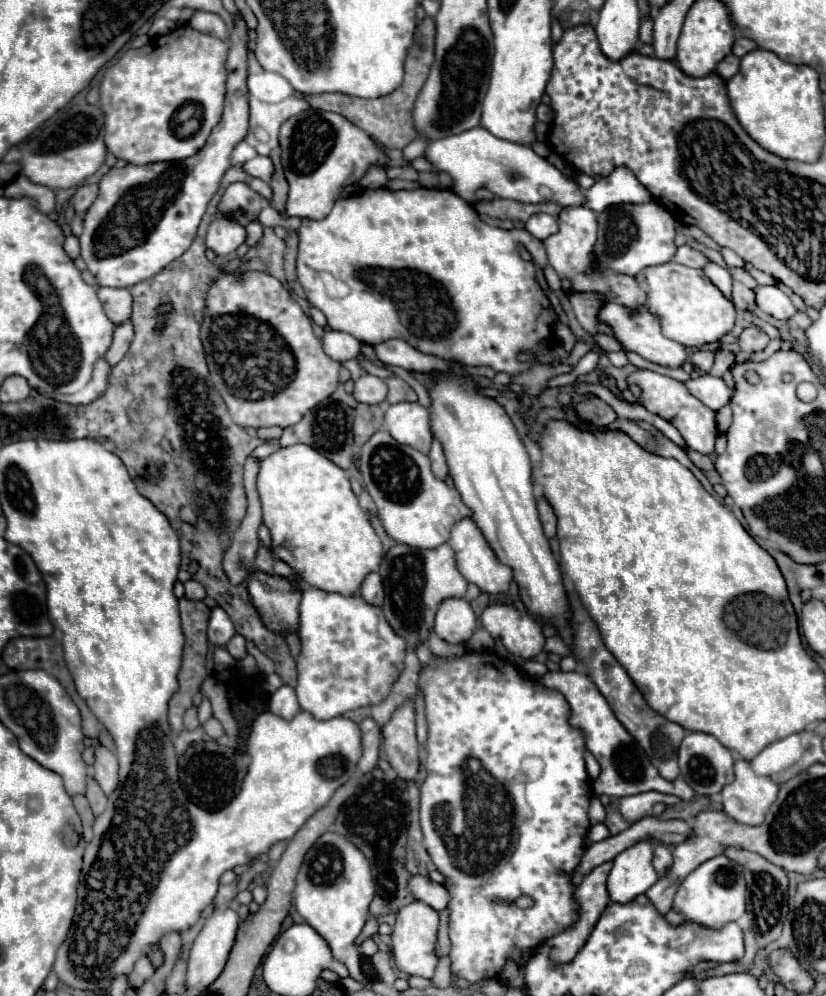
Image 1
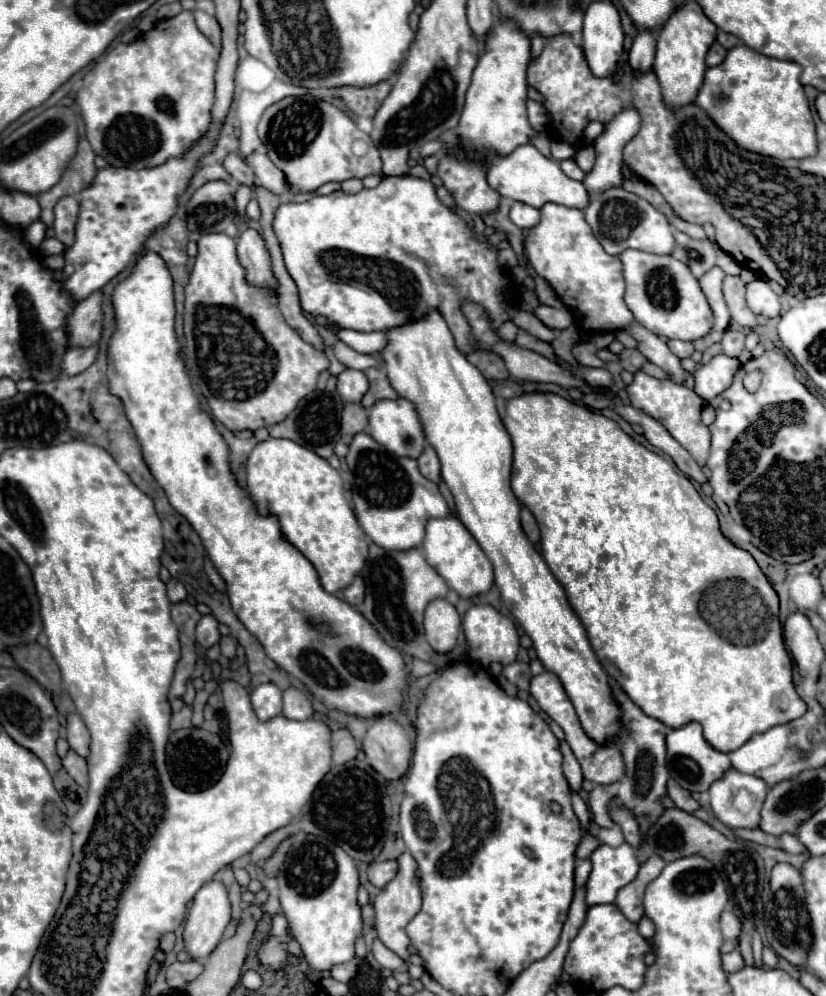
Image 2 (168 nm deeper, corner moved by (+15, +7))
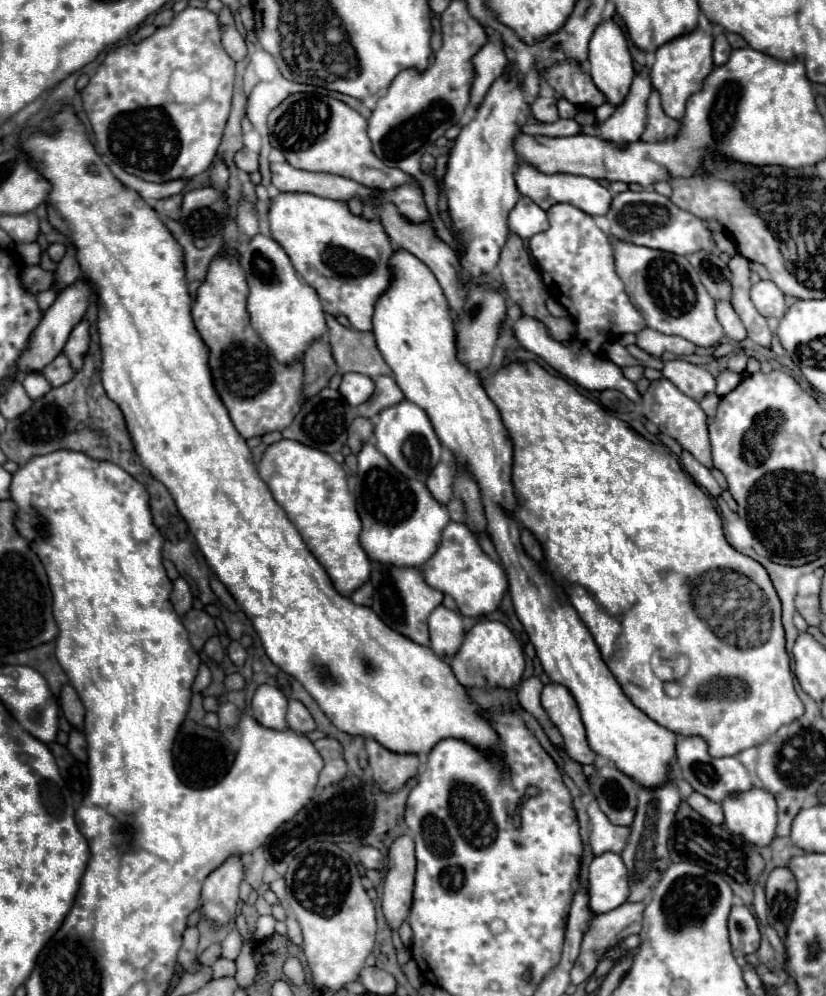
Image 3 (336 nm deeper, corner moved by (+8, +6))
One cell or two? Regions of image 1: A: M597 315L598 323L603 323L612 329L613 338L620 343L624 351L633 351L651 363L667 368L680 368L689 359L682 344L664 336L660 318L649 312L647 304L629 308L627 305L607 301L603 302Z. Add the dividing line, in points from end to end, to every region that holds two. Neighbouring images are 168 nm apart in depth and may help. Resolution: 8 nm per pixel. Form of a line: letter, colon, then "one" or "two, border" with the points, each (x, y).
A: one

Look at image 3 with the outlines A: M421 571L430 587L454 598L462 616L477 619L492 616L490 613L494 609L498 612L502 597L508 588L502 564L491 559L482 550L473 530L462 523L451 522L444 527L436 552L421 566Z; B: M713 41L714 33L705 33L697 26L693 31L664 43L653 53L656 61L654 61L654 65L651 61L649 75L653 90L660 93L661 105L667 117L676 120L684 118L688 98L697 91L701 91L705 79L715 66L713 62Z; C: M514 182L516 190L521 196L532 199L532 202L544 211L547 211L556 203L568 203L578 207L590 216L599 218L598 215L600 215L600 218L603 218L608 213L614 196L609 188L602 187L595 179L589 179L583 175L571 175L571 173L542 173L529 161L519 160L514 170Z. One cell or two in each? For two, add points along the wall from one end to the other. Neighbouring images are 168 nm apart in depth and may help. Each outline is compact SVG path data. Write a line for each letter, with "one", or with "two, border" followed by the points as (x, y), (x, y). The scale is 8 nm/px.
A: one
B: one
C: one

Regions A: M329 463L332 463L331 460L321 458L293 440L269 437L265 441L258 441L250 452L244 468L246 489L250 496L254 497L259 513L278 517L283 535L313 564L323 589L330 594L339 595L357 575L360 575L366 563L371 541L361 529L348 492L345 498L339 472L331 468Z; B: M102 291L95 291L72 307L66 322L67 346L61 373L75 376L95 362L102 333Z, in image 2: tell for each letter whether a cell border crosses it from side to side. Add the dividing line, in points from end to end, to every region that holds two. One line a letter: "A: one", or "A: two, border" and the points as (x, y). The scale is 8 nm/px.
A: one
B: two, border (97, 345), (93, 344), (88, 347), (71, 346), (68, 348)

